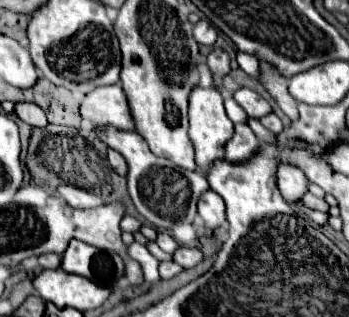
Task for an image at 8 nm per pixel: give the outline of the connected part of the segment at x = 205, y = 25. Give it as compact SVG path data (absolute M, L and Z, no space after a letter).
M201 19L201 21L195 25L195 39L197 39L197 43L213 45L215 39L217 39L217 29L215 29L207 19Z

